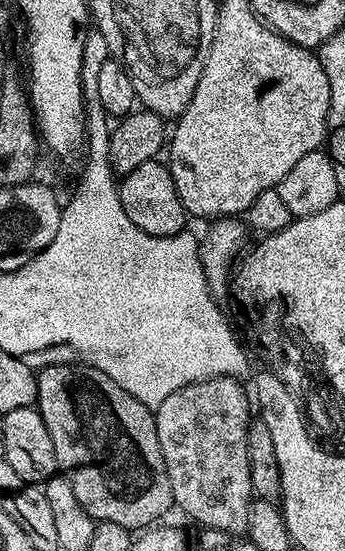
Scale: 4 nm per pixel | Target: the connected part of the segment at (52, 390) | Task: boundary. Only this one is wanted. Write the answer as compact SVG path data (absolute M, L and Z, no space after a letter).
M62 362L60 366L45 366L38 371L35 384L35 401L41 420L45 420L45 428L49 428L49 440L53 440L53 456L58 473L66 477L67 483L70 484L73 493L77 496L77 500L81 500L81 508L85 508L85 512L89 512L89 516L96 522L121 524L121 528L139 532L152 524L158 523L162 519L159 517L167 509L172 509L173 492L169 484L169 472L165 472L165 456L161 456L161 440L157 440L157 424L152 407L141 404L141 400L133 400L133 396L129 396L129 392L125 392L125 388L113 384L113 380L109 380L109 376L105 376L105 372L101 372L92 366L69 362Z

